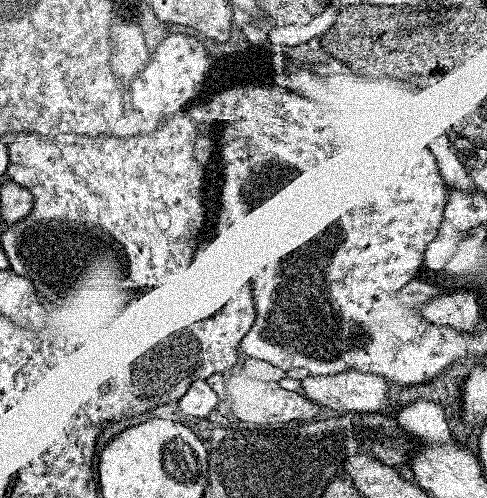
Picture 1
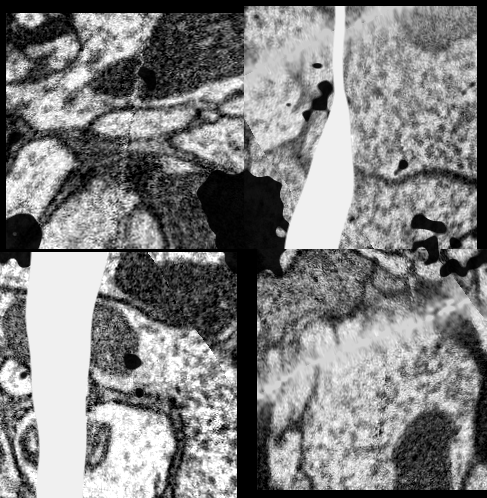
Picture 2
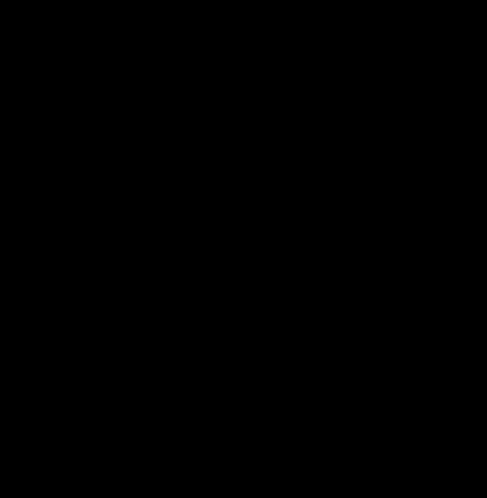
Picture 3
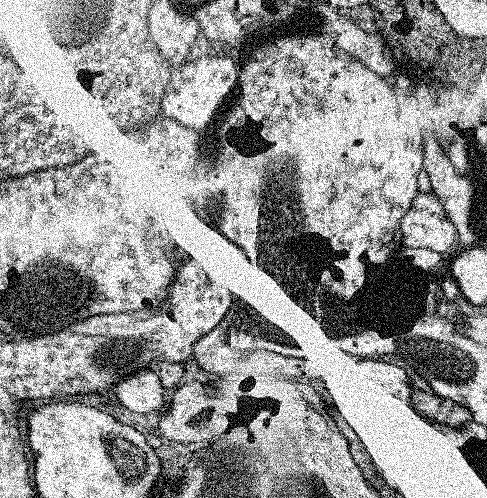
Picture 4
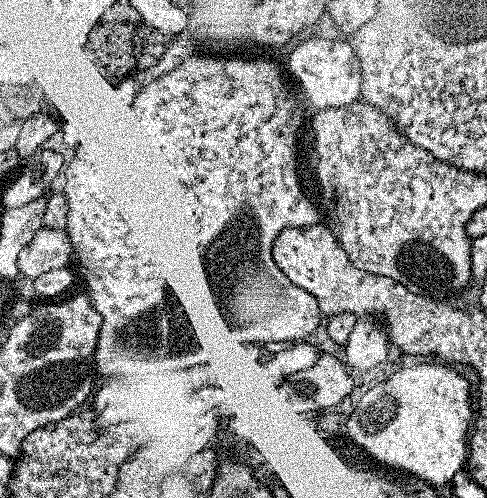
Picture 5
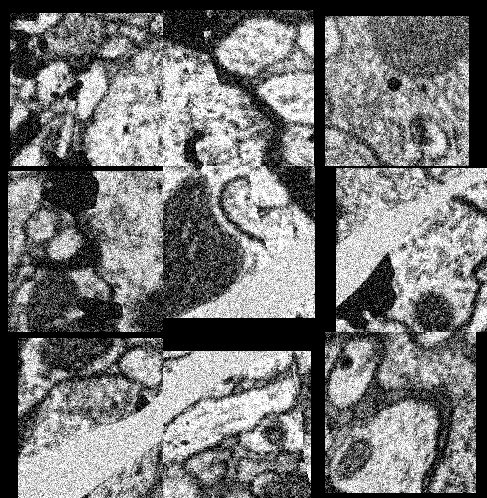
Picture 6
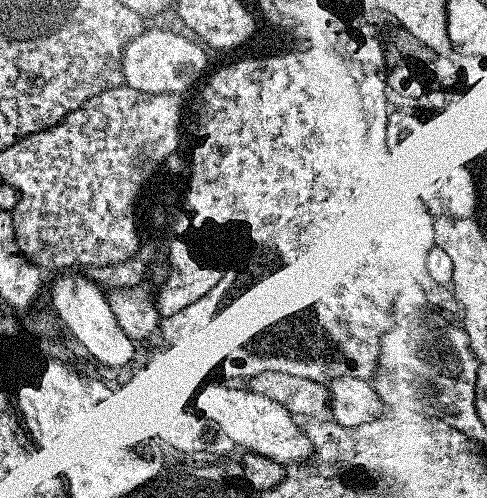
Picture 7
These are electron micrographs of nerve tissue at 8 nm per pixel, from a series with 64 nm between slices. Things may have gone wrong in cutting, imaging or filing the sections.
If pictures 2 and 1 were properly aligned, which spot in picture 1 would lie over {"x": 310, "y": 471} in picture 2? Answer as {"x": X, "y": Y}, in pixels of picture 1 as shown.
{"x": 431, "y": 238}

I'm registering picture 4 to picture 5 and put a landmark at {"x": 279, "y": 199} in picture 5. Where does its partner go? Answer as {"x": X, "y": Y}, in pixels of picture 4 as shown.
{"x": 244, "y": 206}

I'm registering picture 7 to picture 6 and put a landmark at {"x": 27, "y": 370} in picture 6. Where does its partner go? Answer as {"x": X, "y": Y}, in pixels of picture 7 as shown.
{"x": 475, "y": 410}

